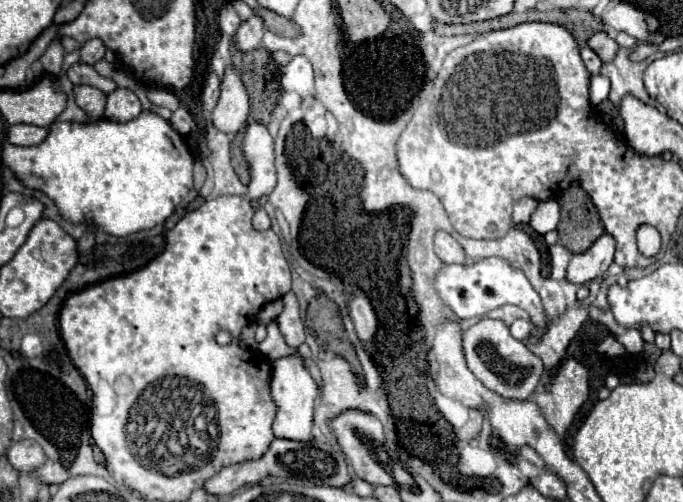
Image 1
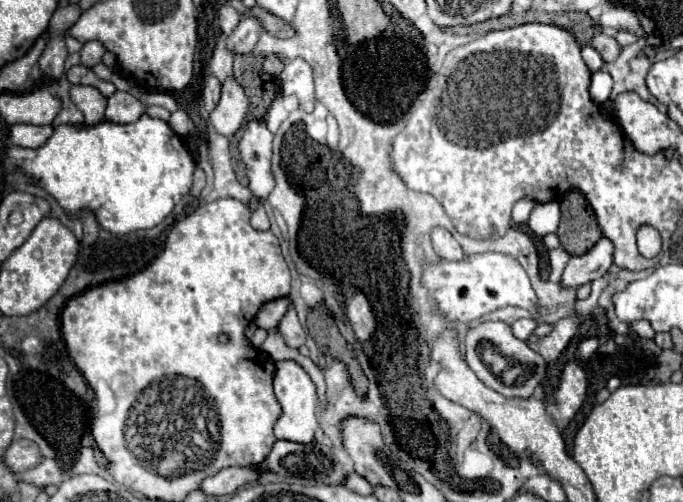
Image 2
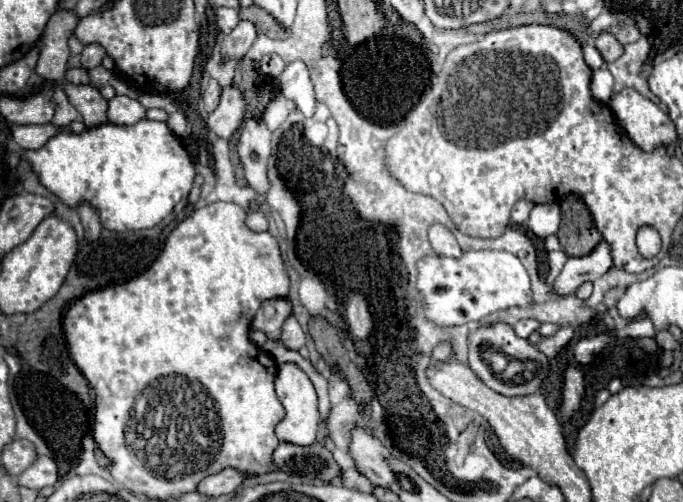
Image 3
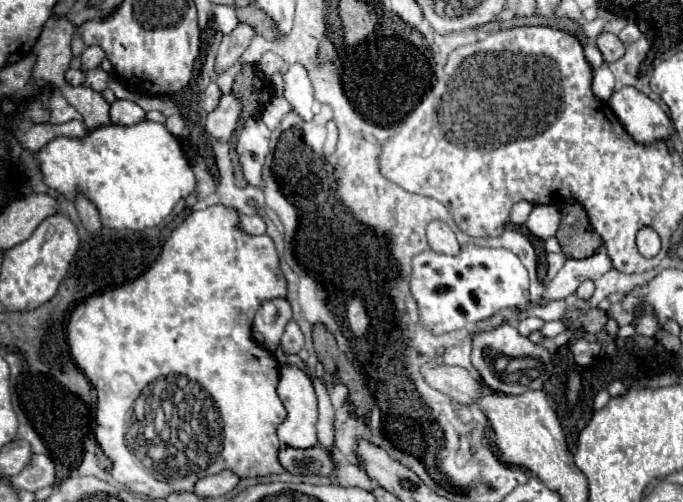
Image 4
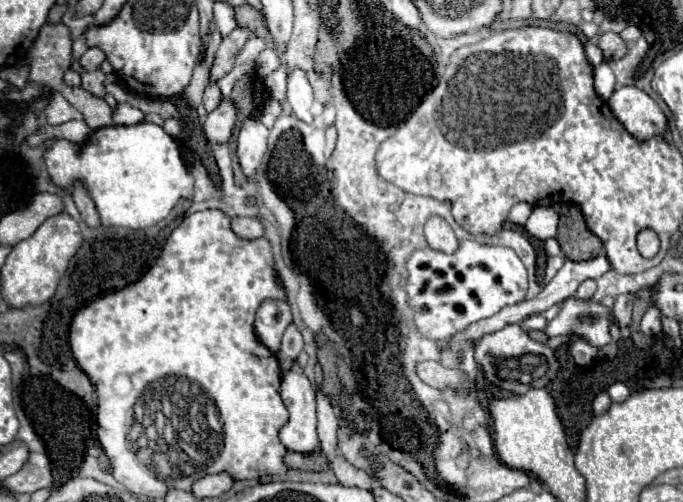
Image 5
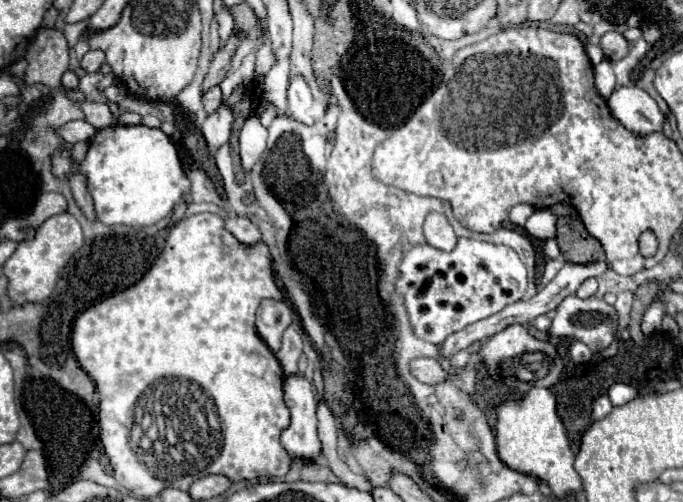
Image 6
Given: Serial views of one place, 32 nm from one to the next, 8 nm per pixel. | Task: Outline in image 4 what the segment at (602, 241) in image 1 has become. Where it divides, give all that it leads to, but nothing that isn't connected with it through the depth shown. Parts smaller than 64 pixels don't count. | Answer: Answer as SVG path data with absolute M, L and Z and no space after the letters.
M600 246L592 256L584 260L566 260L562 270L556 274L556 278L546 286L544 302L546 300L560 300L576 292L576 288L584 280L598 280L602 274L606 274L612 268L612 260L608 256L608 250Z

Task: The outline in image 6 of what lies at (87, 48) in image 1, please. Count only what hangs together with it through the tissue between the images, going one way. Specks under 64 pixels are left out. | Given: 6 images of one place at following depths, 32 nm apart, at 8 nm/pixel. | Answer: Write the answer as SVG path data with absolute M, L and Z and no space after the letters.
M90 50L90 52L86 52L84 58L80 60L80 66L82 66L86 72L96 72L96 70L100 70L102 62L104 62L104 52L100 52L100 50Z

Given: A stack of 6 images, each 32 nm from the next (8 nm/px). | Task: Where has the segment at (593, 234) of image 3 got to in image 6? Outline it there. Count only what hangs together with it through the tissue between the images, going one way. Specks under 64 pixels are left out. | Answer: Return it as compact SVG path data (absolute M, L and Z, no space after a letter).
M578 214L558 218L556 228L558 228L556 242L568 262L584 264L584 262L594 262L604 258L602 244L586 232L582 218Z

